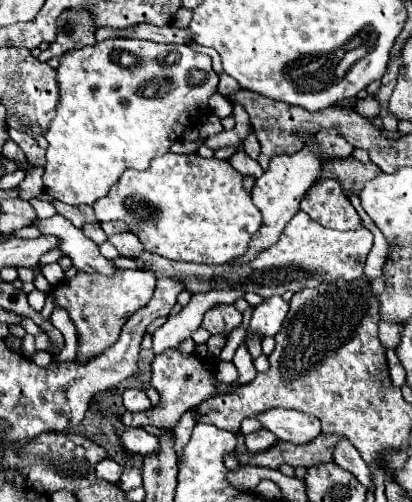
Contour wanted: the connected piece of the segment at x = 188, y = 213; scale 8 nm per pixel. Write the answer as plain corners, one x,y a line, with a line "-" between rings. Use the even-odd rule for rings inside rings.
164,153
152,161
146,171
126,169
116,185
98,199
94,205
94,213
98,221
122,221
130,227
144,249
152,253
160,253
172,261
192,261
192,263
208,263
220,265
234,261
248,253
252,237
262,227
262,213
252,203
252,195
242,185
242,175
228,163
216,157
200,157
198,153
192,155
178,155
178,153

